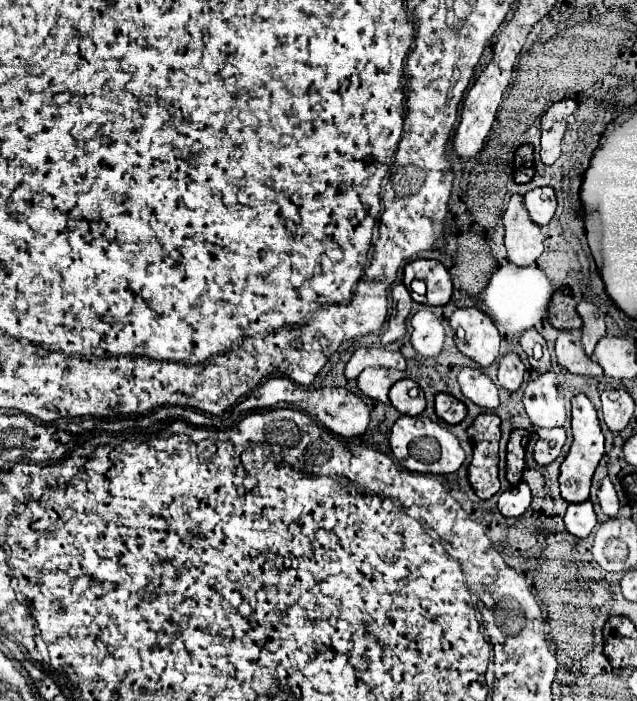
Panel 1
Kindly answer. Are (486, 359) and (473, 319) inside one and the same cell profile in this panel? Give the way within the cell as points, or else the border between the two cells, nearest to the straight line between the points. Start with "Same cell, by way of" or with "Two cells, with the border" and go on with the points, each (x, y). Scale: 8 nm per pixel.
Same cell, by way of (479, 339)

